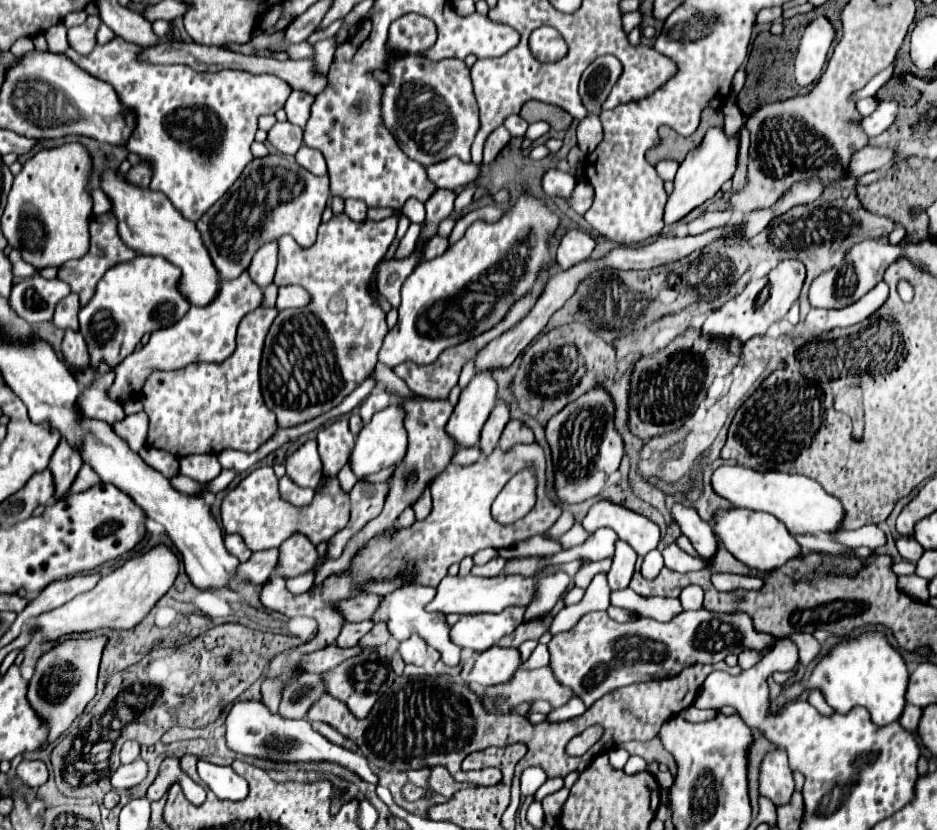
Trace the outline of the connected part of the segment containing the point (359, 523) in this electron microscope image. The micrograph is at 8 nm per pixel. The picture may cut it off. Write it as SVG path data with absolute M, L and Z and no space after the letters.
M359 481L349 493L349 497L351 497L349 525L331 537L331 541L327 545L329 547L327 555L319 557L315 565L321 565L325 559L339 559L341 551L345 549L345 543L349 543L349 539L353 535L357 535L357 531L361 531L361 527L365 527L365 523L369 523L371 519L375 519L383 511L383 503L387 499L387 493L389 493L389 483Z

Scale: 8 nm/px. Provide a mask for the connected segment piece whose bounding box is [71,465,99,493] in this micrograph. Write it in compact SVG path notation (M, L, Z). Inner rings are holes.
M83 465L81 475L77 477L77 483L73 483L73 487L71 487L71 493L85 491L87 487L91 487L91 485L95 485L95 483L99 483L99 477L93 473L93 469L89 469L87 465Z

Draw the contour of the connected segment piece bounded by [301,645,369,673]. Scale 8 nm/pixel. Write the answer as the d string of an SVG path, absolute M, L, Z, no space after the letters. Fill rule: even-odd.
M329 645L321 651L311 653L307 659L303 659L301 669L309 671L309 673L325 673L325 671L333 669L335 665L339 665L341 661L359 655L361 651L369 651L369 649L361 649L359 645L353 647L353 649L343 649L343 647L337 647L337 645Z

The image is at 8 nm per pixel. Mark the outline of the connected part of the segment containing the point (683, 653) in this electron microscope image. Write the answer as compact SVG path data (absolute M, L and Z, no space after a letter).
M593 611L581 617L577 627L559 633L551 639L551 669L559 683L581 695L583 703L591 707L597 699L619 687L649 681L657 677L679 675L685 667L697 663L717 663L729 653L739 653L741 645L751 649L763 649L775 639L767 633L759 633L753 621L745 613L725 615L713 611L683 611L667 623L651 617L637 617L619 623L607 615L607 611Z

